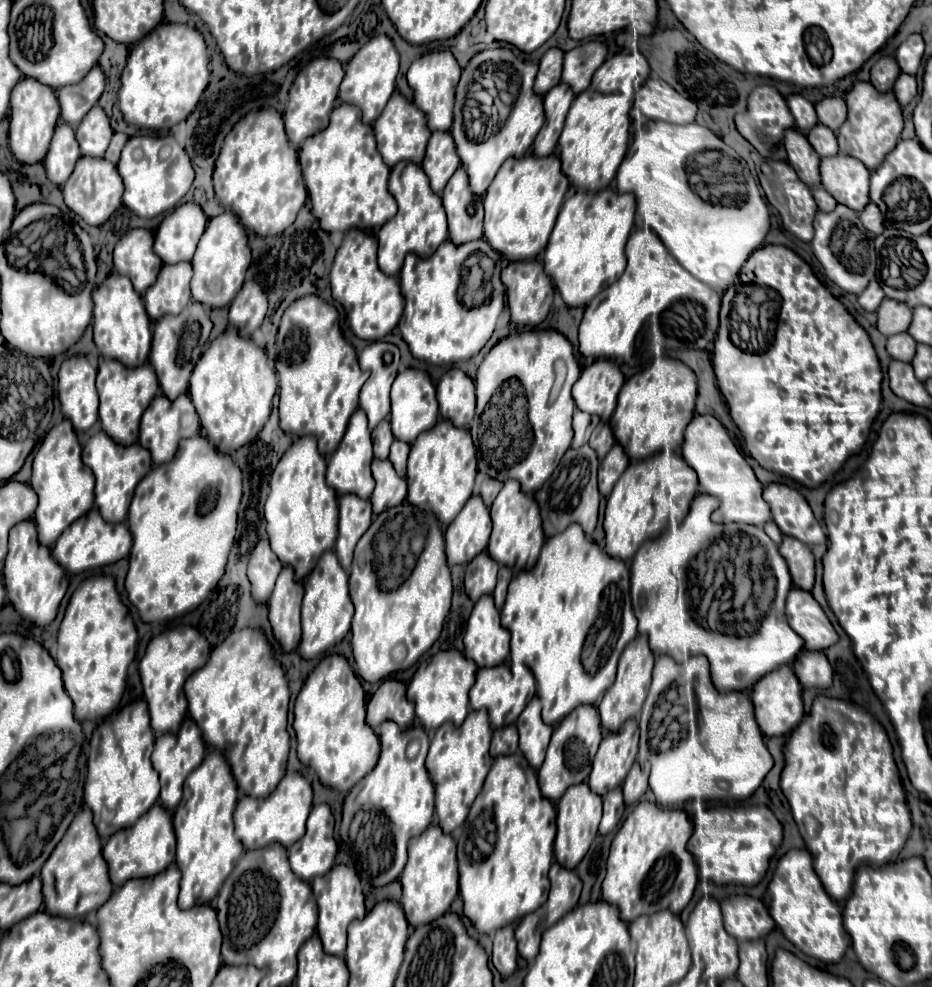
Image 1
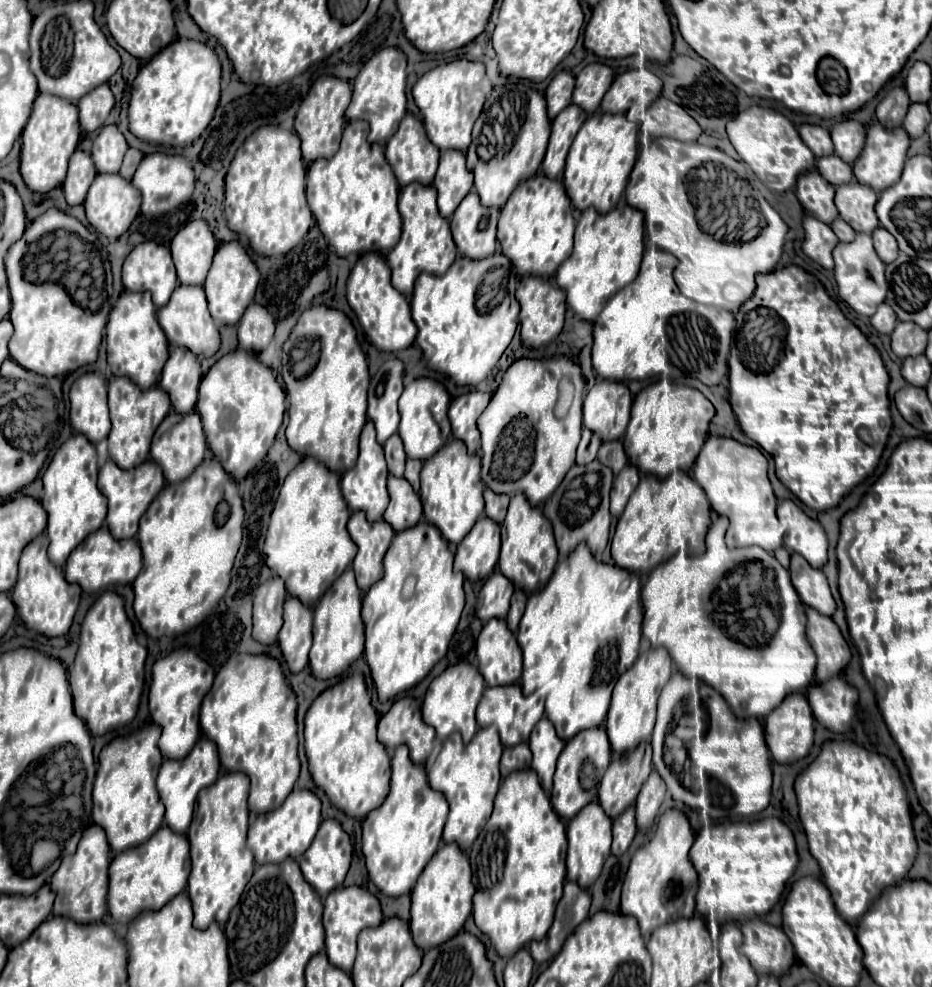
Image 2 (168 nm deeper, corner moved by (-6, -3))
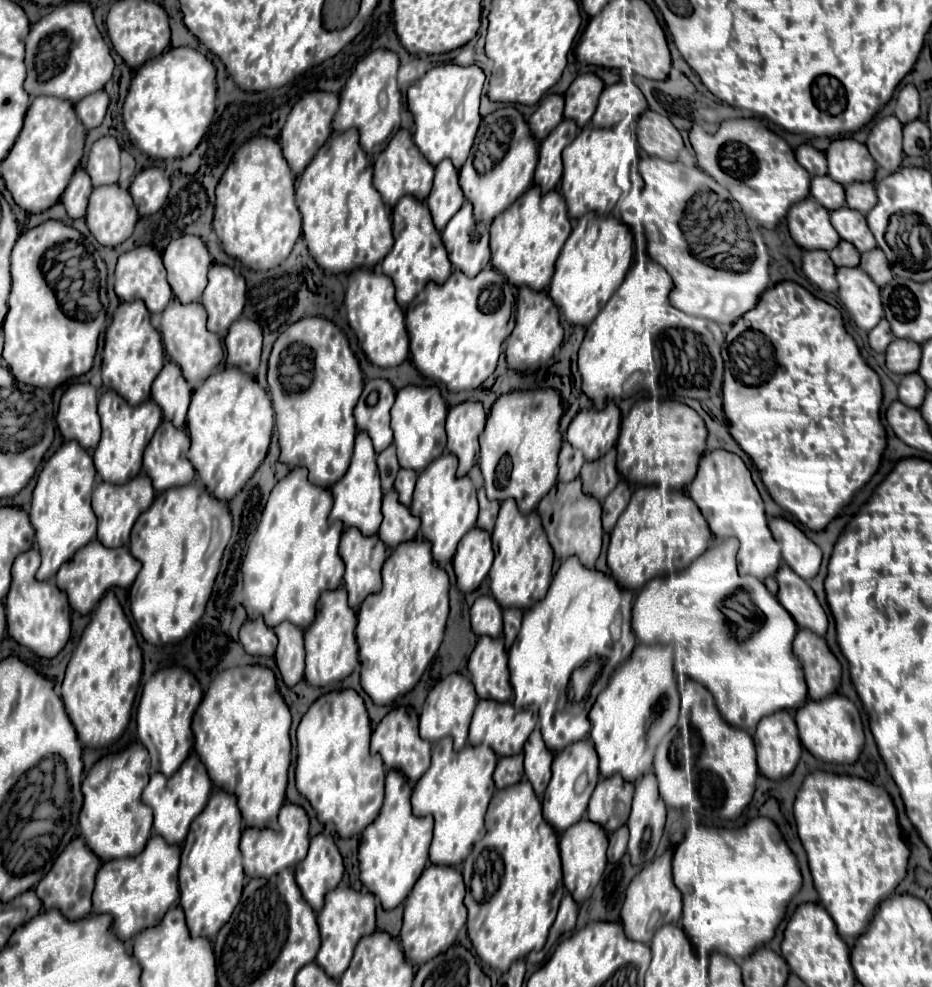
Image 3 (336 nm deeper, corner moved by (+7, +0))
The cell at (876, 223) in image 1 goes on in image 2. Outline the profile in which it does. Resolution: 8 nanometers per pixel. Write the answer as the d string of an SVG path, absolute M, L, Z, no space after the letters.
M878 227L878 229L874 231L874 235L872 235L872 241L874 241L874 247L876 247L880 259L882 259L886 265L892 263L892 261L896 261L898 253L900 253L900 251L898 251L898 243L896 243L896 239L894 239L886 229Z

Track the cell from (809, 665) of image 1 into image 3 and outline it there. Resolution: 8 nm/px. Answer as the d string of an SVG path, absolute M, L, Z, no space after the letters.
M831 694L825 700L807 700L795 710L795 720L803 746L825 762L849 764L859 758L863 748L863 726L857 706L843 694Z

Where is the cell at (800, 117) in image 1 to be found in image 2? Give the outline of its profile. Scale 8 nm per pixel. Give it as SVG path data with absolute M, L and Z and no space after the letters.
M802 125L798 129L798 133L816 157L826 157L826 155L834 153L834 145L832 145L830 133L826 129L822 129L818 125Z

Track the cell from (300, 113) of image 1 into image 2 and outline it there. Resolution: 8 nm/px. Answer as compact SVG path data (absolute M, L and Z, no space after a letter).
M322 75L320 79L316 79L306 99L302 101L294 121L294 129L302 141L302 157L306 163L314 163L314 159L330 159L330 155L338 151L342 129L346 125L344 111L350 105L350 99L352 89L348 81L342 81L332 75Z

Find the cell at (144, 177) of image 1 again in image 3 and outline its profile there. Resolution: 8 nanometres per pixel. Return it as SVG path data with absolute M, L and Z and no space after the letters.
M143 168L131 182L129 192L139 216L155 214L171 190L171 180L163 168Z

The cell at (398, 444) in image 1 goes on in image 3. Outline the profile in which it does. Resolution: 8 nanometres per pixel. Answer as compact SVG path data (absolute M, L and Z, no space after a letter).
M401 468L401 470L397 472L395 490L399 492L399 500L401 500L405 506L411 506L411 494L413 494L413 488L415 488L415 480L417 480L417 472L413 472L413 470Z

